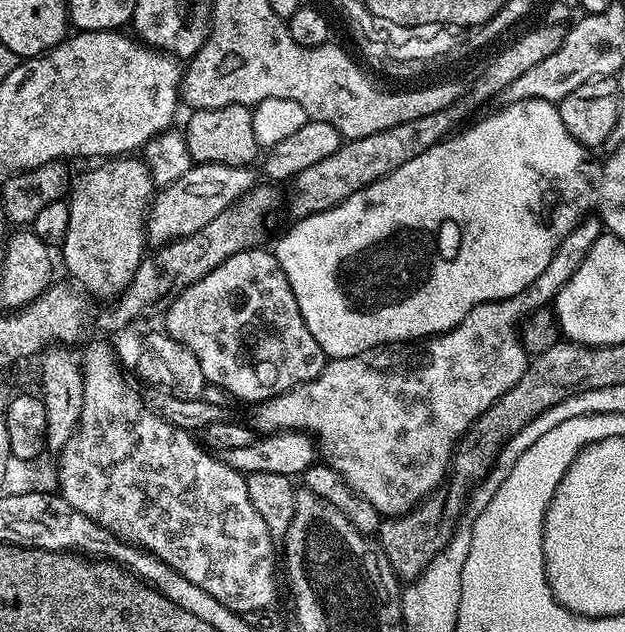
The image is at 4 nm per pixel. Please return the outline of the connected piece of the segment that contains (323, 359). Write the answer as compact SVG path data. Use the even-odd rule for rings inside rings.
M262 246L232 254L199 280L185 285L165 308L164 332L196 356L207 384L215 384L238 400L271 400L298 384L316 378L328 362L326 353L316 338L312 338L312 330L308 330L300 314L300 306L296 306L292 286L288 286L288 278L278 259L273 251Z

